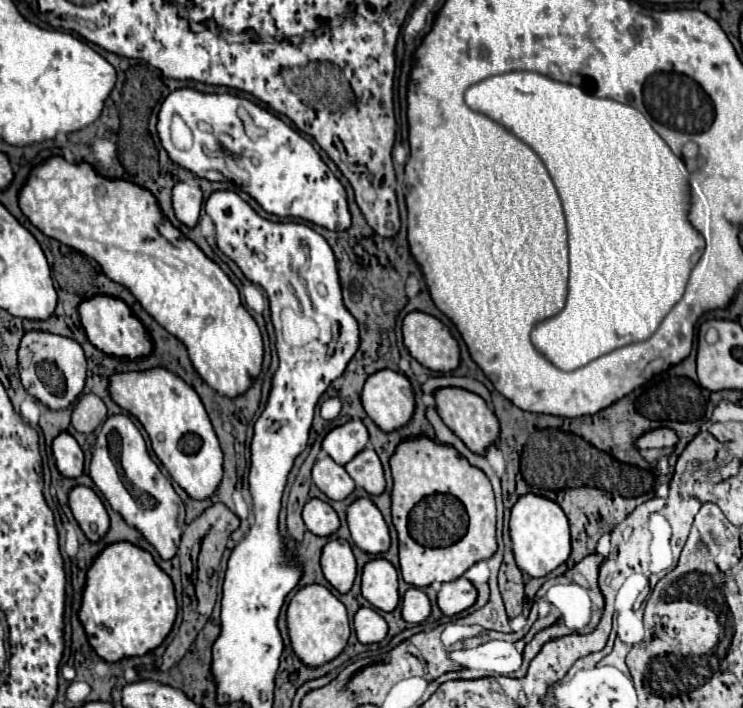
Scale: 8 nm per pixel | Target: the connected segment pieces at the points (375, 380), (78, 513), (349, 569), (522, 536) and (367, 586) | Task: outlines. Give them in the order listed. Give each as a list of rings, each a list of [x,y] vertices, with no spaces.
[[[380,370],[366,380],[362,404],[382,432],[400,430],[412,420],[416,410],[410,380],[394,370]]]
[[[86,486],[72,488],[70,508],[76,522],[80,524],[82,532],[90,542],[100,542],[106,536],[110,528],[110,518],[102,500],[96,496],[92,488],[86,488]]]
[[[330,540],[322,550],[322,570],[326,580],[340,592],[348,594],[356,580],[356,558],[346,540]]]
[[[526,494],[514,504],[510,518],[510,536],[512,536],[516,566],[530,578],[542,578],[550,574],[558,566],[566,564],[572,554],[568,518],[558,504],[554,504],[544,496]]]
[[[376,558],[364,566],[362,596],[382,612],[394,612],[398,606],[398,572],[386,558]]]

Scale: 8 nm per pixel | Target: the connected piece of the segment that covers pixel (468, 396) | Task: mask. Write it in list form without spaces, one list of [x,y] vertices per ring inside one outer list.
[[[442,388],[436,392],[436,404],[438,414],[444,420],[444,424],[474,452],[484,454],[500,436],[500,422],[494,416],[494,412],[486,406],[486,402],[468,390],[462,388]]]

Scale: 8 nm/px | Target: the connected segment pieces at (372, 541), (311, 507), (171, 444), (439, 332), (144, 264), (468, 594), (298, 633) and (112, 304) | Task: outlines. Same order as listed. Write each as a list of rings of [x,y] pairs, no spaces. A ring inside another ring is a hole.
[[[358,498],[348,508],[348,526],[352,532],[352,540],[360,550],[372,556],[382,556],[390,548],[390,532],[380,514],[368,498]]]
[[[312,498],[306,506],[304,506],[304,524],[306,528],[316,534],[316,536],[322,536],[322,538],[328,538],[332,536],[334,532],[338,532],[340,528],[340,520],[338,520],[338,514],[334,512],[334,508],[318,498]]]
[[[154,368],[146,372],[114,374],[110,378],[110,394],[114,402],[134,414],[146,428],[152,448],[172,480],[194,500],[210,498],[222,482],[222,450],[208,414],[194,392],[176,374]]]
[[[410,312],[404,318],[402,334],[408,352],[422,366],[434,372],[452,372],[460,366],[460,346],[438,318]]]
[[[50,158],[32,170],[20,192],[20,208],[46,236],[94,258],[110,280],[126,286],[142,308],[186,346],[194,370],[220,396],[238,398],[258,378],[264,360],[262,334],[250,312],[242,306],[238,288],[218,264],[170,224],[148,190],[126,180],[104,178],[86,162],[70,164],[64,158]]]
[[[460,576],[454,582],[444,582],[438,592],[438,606],[446,616],[456,616],[468,610],[478,598],[478,592],[470,580]]]
[[[310,584],[302,588],[288,606],[288,634],[292,642],[292,650],[296,656],[308,666],[318,668],[340,656],[350,638],[350,622],[344,604],[324,586]]]
[[[94,296],[90,300],[84,300],[80,304],[80,318],[82,318],[82,326],[86,330],[88,340],[108,356],[140,360],[140,358],[148,358],[154,350],[148,330],[138,322],[138,318],[132,314],[132,310],[118,298]]]

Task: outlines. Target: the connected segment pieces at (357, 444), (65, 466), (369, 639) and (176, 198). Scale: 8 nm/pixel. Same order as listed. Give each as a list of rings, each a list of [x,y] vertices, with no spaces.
[[[350,420],[344,426],[334,428],[322,442],[322,450],[340,466],[350,462],[368,444],[368,430],[360,420]]]
[[[62,432],[52,444],[52,452],[62,476],[78,478],[84,472],[84,452],[70,434]]]
[[[360,608],[354,616],[354,630],[362,644],[378,644],[388,634],[386,620],[372,608]]]
[[[178,182],[172,190],[172,202],[176,218],[184,226],[194,228],[198,224],[198,214],[202,210],[202,190],[198,186]]]

